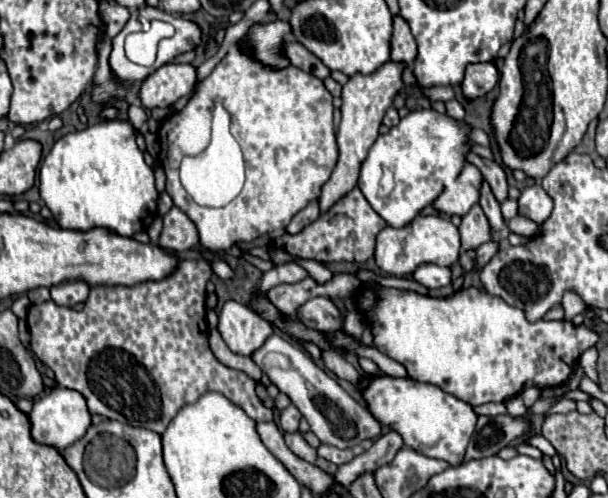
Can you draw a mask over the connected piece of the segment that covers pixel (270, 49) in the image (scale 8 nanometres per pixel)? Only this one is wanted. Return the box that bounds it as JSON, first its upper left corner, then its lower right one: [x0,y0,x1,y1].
[238,20,290,68]

